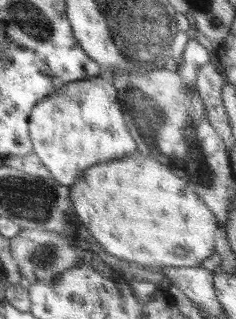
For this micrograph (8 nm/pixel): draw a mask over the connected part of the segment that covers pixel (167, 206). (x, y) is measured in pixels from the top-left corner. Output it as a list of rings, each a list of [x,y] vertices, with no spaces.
[[[137,149],[124,158],[88,167],[70,188],[76,215],[93,240],[113,257],[152,267],[160,274],[166,267],[200,267],[215,252],[218,225],[212,210],[169,166]]]

